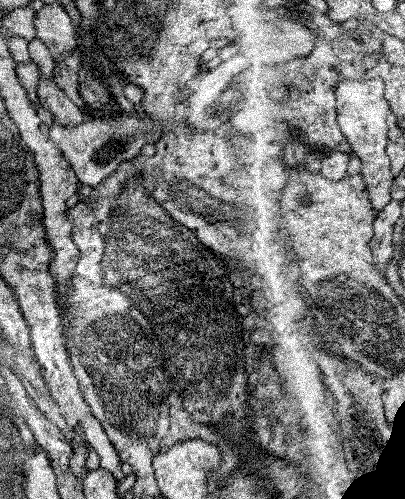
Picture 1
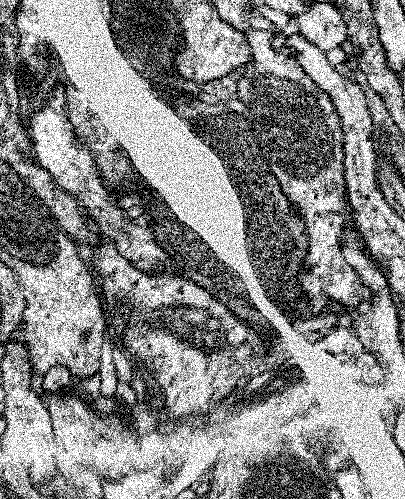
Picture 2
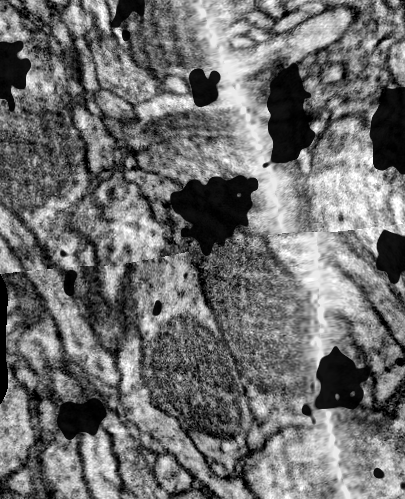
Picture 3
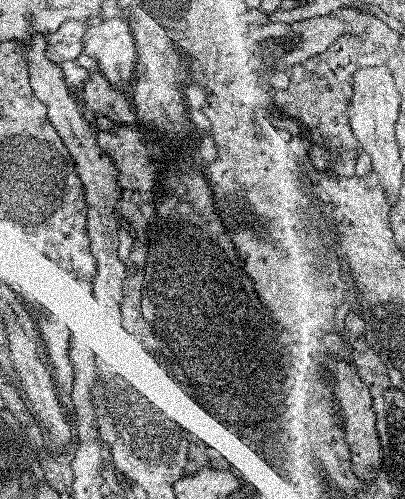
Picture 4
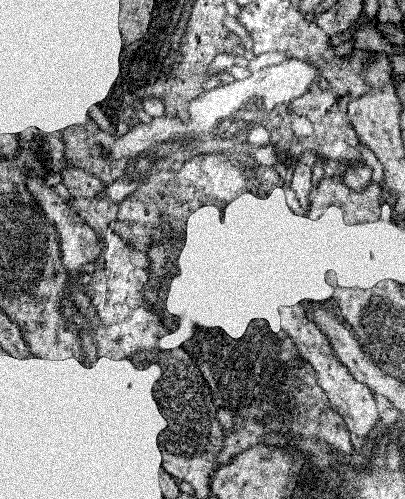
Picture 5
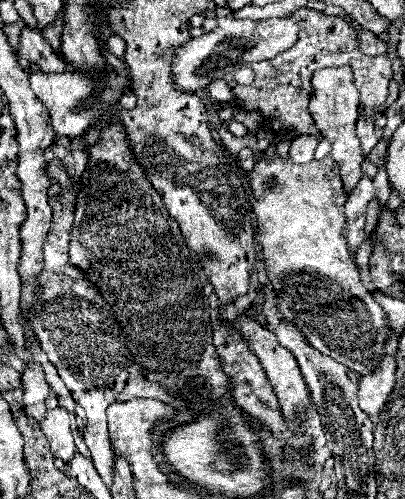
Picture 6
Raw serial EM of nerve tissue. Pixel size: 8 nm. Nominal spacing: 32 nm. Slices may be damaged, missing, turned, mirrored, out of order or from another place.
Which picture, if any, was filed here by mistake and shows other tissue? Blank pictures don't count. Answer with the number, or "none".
none

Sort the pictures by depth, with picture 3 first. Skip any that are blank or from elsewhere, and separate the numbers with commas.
3, 5, 2, 1, 6, 4

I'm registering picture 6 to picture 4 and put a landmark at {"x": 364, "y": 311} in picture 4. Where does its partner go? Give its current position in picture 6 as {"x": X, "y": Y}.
{"x": 276, "y": 281}

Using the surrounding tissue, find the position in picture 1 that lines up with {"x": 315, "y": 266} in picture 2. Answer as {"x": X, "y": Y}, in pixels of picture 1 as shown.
{"x": 100, "y": 242}

